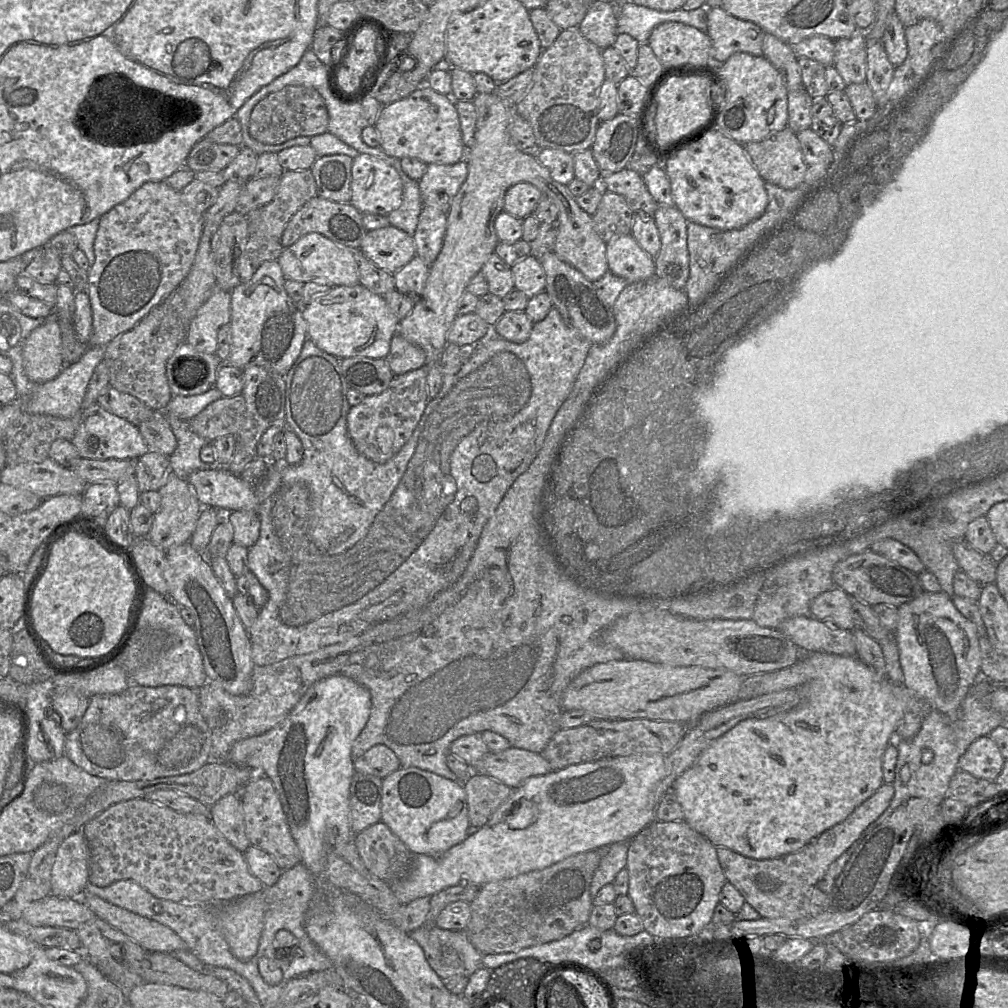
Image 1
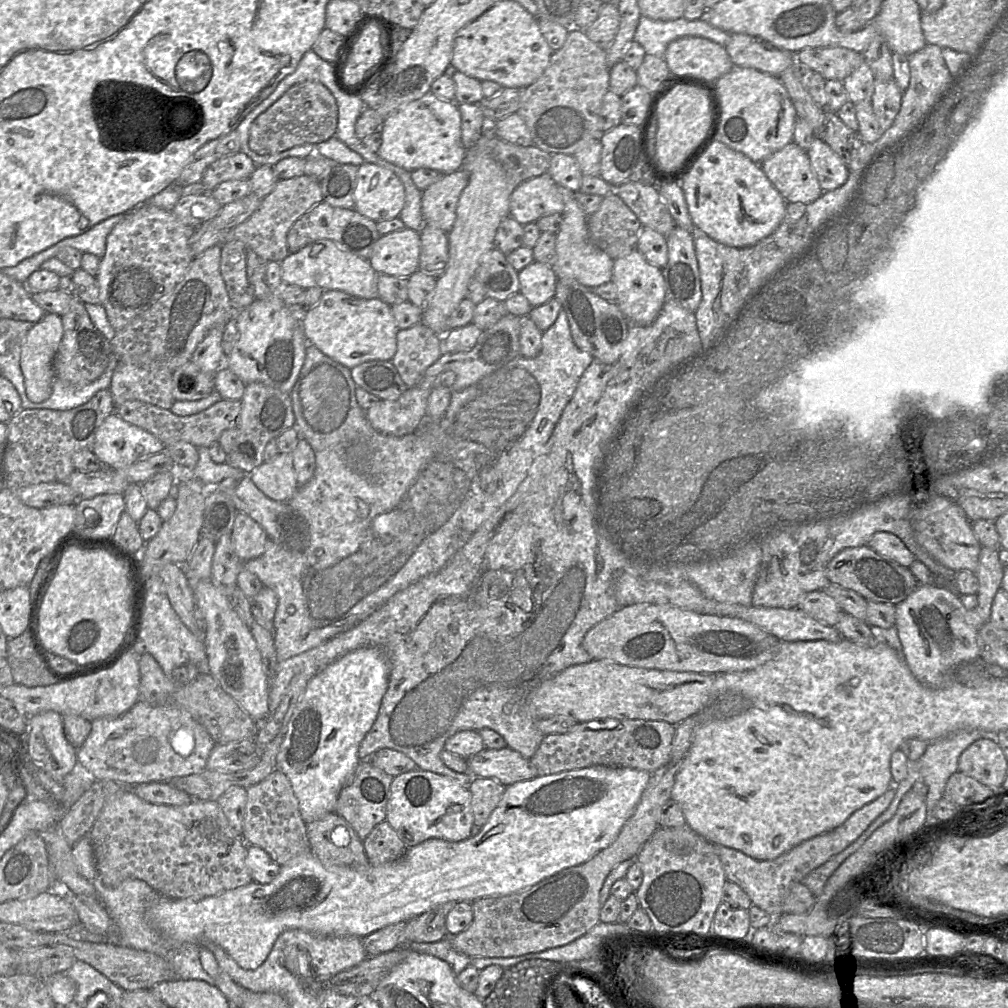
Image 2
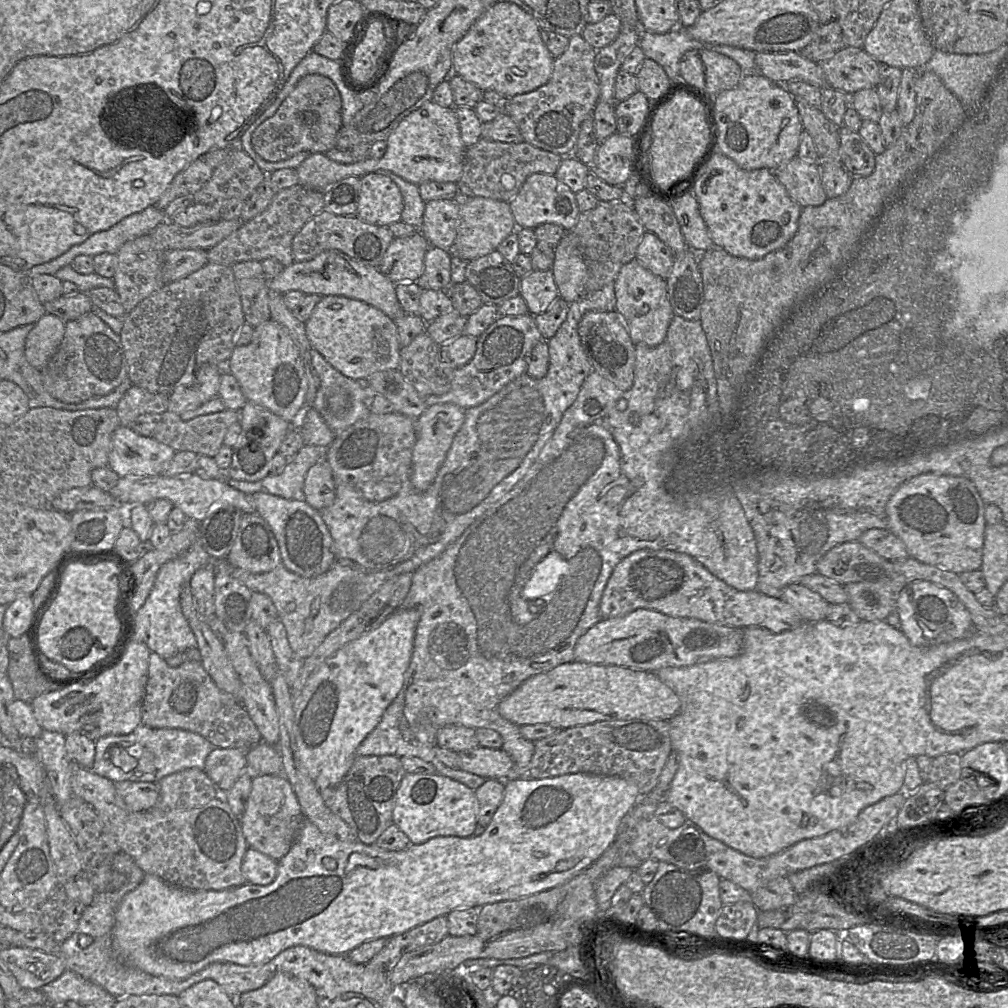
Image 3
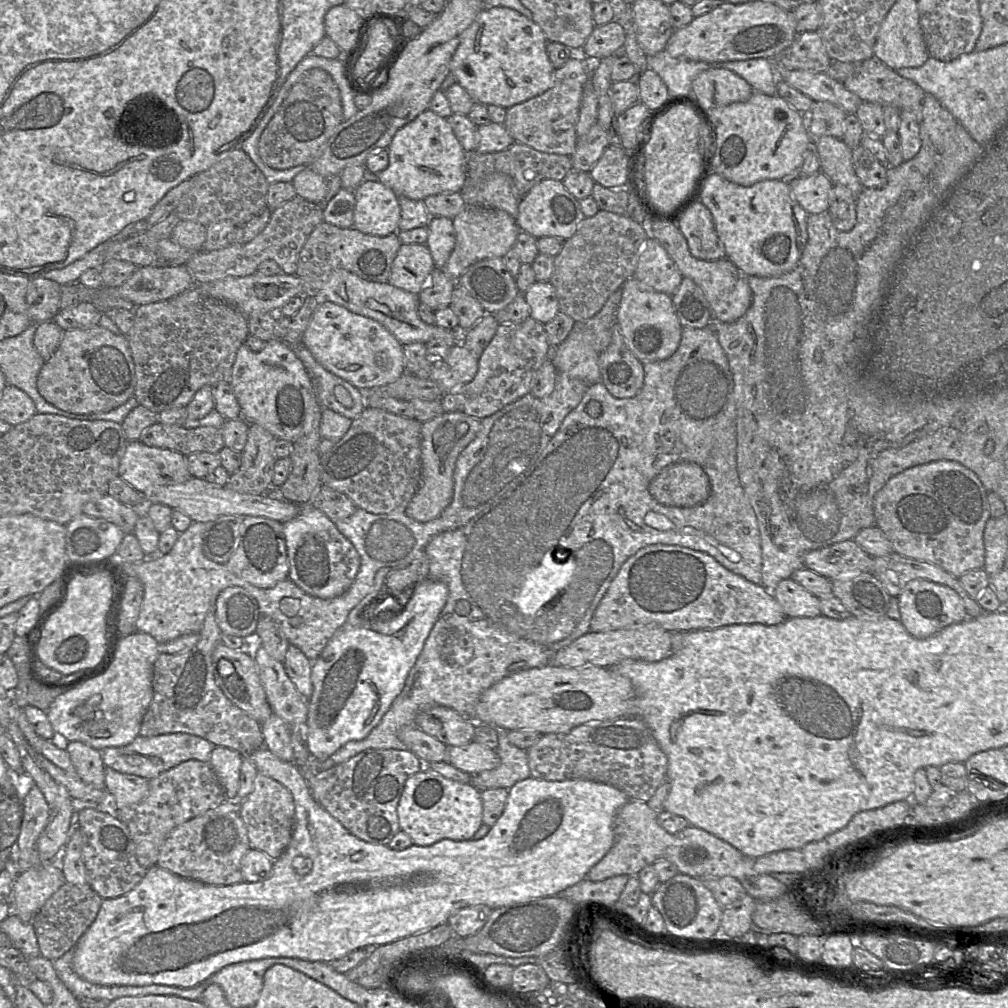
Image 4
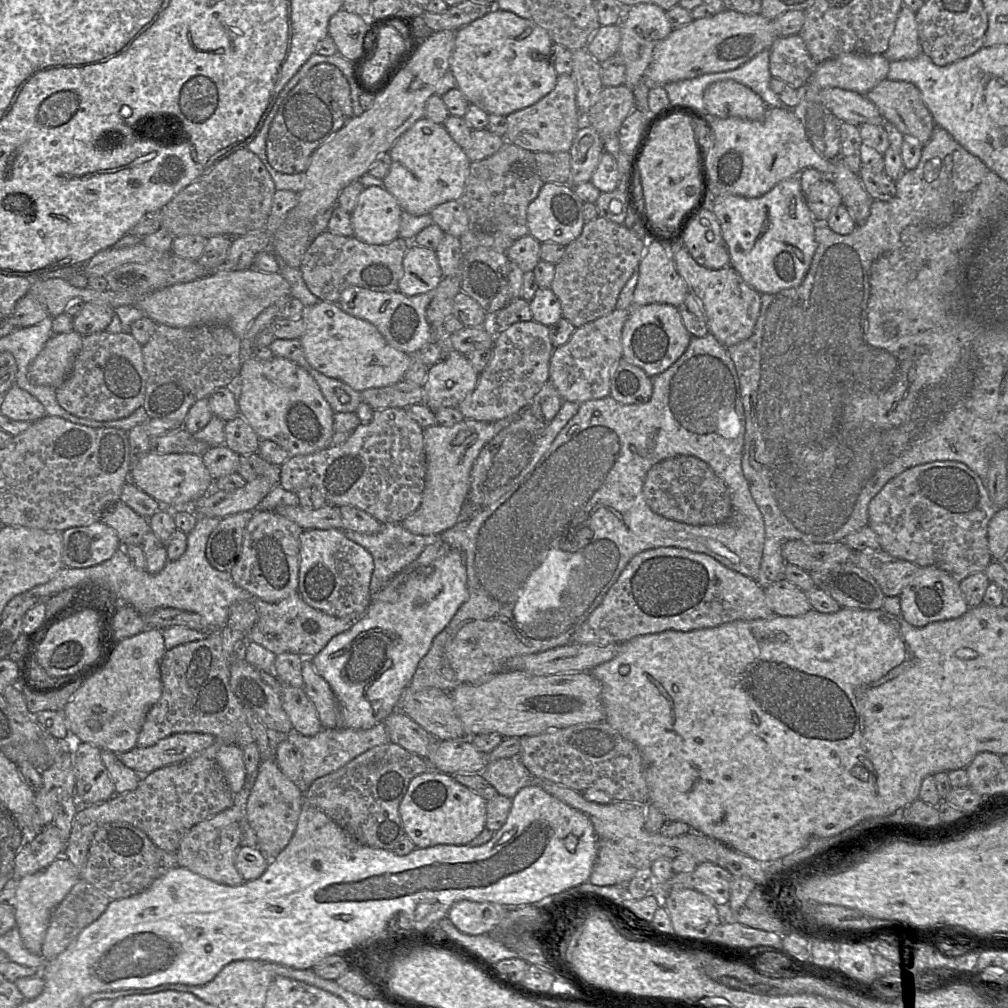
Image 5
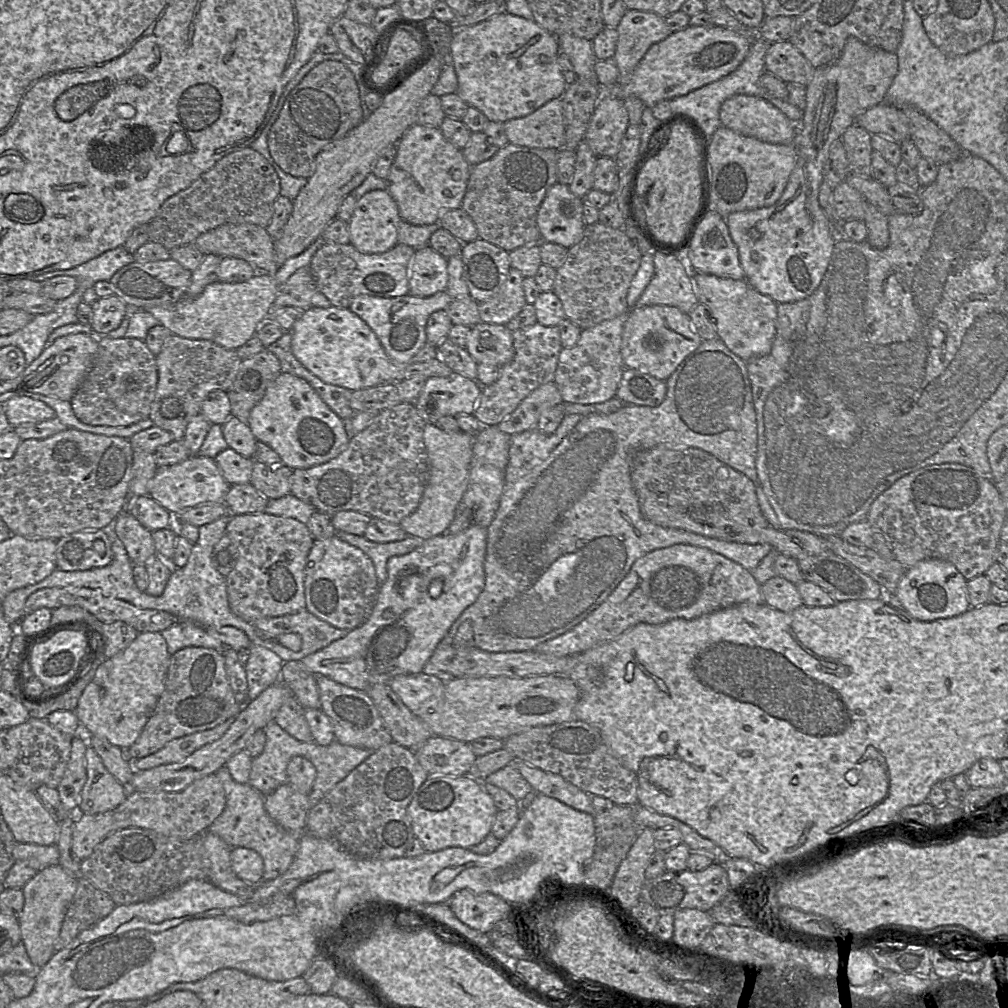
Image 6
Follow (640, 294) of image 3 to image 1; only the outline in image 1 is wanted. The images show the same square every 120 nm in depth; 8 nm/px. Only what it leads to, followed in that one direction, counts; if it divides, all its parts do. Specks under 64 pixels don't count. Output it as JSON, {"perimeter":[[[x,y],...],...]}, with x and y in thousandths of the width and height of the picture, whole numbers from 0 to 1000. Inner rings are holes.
{"perimeter":[[[626,232],[606,237],[601,241],[604,269],[622,281],[646,277],[650,274],[650,260]]]}

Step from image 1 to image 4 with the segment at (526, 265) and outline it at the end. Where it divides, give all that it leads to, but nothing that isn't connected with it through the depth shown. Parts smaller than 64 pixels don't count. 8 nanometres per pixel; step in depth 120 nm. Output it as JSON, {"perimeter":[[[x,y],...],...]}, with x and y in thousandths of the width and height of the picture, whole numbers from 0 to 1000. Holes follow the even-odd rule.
{"perimeter":[[[531,279],[519,295],[526,306],[526,314],[538,321],[546,319],[556,309],[551,286],[546,279]]]}

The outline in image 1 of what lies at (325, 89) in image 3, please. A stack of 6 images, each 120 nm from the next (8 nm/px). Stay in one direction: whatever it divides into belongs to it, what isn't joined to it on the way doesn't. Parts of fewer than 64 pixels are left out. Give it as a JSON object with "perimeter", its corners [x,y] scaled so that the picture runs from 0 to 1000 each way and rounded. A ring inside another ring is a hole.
{"perimeter":[[[286,84],[268,92],[251,107],[247,119],[249,136],[261,143],[279,143],[288,138],[320,133],[325,126],[325,110],[321,98],[308,85]]]}

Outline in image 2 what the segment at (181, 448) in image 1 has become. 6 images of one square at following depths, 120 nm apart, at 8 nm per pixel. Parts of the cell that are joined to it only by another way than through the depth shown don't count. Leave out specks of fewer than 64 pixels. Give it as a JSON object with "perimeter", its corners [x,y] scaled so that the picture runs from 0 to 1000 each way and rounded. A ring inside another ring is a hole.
{"perimeter":[[[197,443],[195,445],[197,455],[194,462],[189,466],[189,471],[205,483],[215,482],[219,477],[227,473],[241,475],[246,471],[241,466],[232,464],[225,459],[212,459],[207,451],[207,444]]]}

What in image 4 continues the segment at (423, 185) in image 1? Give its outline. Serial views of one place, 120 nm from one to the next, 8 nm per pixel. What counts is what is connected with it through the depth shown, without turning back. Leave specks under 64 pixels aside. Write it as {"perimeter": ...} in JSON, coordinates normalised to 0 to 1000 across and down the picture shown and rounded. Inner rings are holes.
{"perimeter":[[[428,215],[424,226],[423,244],[427,248],[432,265],[439,267],[451,244],[449,219],[442,215]]]}

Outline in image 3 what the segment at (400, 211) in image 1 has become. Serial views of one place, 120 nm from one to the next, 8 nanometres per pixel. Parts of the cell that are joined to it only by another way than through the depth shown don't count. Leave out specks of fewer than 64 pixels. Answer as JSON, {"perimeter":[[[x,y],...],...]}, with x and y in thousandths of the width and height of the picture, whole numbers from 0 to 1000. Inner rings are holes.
{"perimeter":[[[375,169],[374,171],[385,175],[395,185],[400,196],[398,218],[417,227],[420,220],[422,200],[417,194],[415,184],[403,180],[387,170]]]}

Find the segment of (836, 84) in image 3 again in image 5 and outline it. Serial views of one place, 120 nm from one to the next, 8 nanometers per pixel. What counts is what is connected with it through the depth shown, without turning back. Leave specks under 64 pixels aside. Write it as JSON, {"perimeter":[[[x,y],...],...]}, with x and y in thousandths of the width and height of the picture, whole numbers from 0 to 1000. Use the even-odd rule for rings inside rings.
{"perimeter":[[[878,78],[858,95],[871,107],[878,121],[885,122],[896,134],[908,137],[914,145],[923,139],[929,122],[914,96],[914,91],[908,84]]]}

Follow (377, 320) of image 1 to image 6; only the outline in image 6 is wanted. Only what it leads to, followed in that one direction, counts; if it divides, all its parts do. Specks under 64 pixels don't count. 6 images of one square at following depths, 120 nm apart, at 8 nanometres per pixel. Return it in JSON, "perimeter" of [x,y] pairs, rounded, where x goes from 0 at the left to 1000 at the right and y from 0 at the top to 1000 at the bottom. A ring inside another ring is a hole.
{"perimeter":[[[308,305],[289,326],[293,355],[324,381],[350,388],[379,381],[394,381],[410,373],[444,374],[449,367],[437,354],[421,359],[392,360],[383,351],[370,327],[346,306]]]}

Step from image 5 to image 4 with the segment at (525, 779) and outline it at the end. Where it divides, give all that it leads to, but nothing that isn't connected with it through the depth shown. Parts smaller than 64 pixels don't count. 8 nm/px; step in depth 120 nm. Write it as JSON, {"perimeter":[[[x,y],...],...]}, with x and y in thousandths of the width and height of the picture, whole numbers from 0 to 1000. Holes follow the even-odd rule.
{"perimeter":[[[497,721],[489,722],[494,727],[494,740],[491,745],[496,752],[496,759],[488,764],[466,768],[466,778],[476,786],[489,782],[505,784],[513,776],[527,770],[523,745],[505,736],[505,725]]]}

